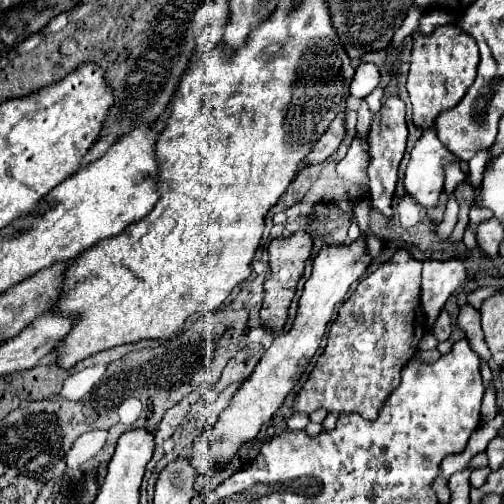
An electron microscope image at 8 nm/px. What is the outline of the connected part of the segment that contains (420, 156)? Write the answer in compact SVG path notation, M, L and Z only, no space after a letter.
M426 129L422 133L422 137L418 139L416 147L410 153L410 163L406 169L406 177L404 177L404 187L408 191L408 195L412 195L422 207L432 209L438 205L438 197L444 189L444 169L446 165L458 161L456 155L450 155L450 151L440 143L440 139L436 137L434 129Z

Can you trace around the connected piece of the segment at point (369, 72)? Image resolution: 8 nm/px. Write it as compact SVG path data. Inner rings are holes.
M362 61L356 69L356 75L350 83L350 93L358 99L364 99L368 93L372 93L380 83L380 71L374 63Z

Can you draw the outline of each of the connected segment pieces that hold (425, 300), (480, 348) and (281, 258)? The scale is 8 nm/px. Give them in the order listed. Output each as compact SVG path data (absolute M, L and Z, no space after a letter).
M450 259L444 263L424 263L422 271L422 309L426 315L428 329L432 329L436 317L440 315L446 299L458 289L466 279L466 269L460 259Z
M464 305L458 313L458 327L466 333L466 339L470 343L470 347L480 355L480 359L488 361L492 355L484 343L484 337L482 337L482 329L480 329L480 315L474 307L470 305Z
M296 231L292 237L274 239L270 243L270 247L268 247L268 253L270 253L270 277L264 283L266 295L264 295L264 303L262 303L262 309L260 309L260 317L262 317L262 323L270 331L278 333L286 325L288 307L290 307L292 297L296 293L298 279L302 277L304 267L306 267L306 261L310 259L310 253L312 253L312 237L306 231Z

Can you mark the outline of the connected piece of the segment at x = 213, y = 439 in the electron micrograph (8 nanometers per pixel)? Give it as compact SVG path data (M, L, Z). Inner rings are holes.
M364 235L350 245L322 247L318 257L314 259L312 275L304 285L304 293L300 297L300 305L298 305L298 313L296 313L292 329L274 339L272 347L264 353L264 357L256 365L250 379L246 379L242 383L242 387L230 399L228 409L224 409L220 413L218 423L214 423L210 429L206 429L184 453L184 457L192 463L192 467L198 475L212 479L216 473L220 473L236 457L238 449L244 443L252 441L258 435L260 427L280 409L286 395L292 391L296 381L306 371L310 359L318 351L320 339L326 331L328 321L332 319L334 307L340 301L344 301L350 285L366 273L372 259L366 255L364 247L366 247Z

